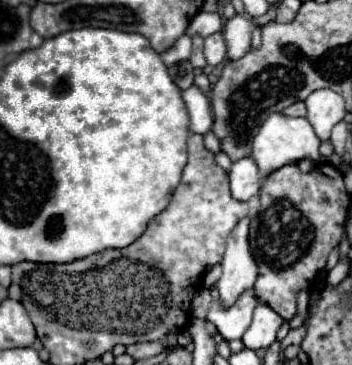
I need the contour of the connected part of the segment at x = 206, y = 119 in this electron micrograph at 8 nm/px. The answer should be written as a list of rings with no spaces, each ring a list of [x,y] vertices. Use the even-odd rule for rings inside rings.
[[[188,87],[186,91],[182,91],[188,115],[190,115],[190,131],[198,133],[198,135],[206,135],[212,127],[212,109],[210,109],[210,101],[208,97],[196,87]]]

